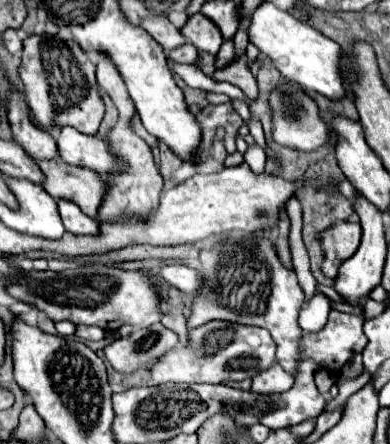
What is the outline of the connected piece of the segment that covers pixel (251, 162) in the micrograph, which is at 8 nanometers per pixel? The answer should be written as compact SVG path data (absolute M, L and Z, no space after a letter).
M249 146L247 154L245 154L245 164L251 168L251 172L255 174L263 174L263 168L265 168L265 152L261 146Z

